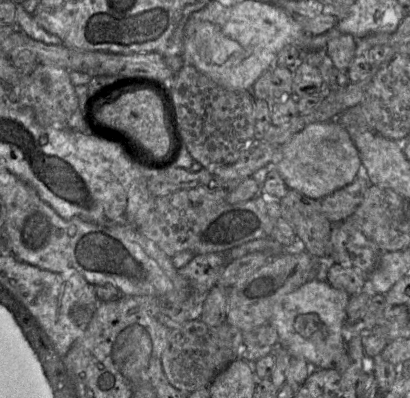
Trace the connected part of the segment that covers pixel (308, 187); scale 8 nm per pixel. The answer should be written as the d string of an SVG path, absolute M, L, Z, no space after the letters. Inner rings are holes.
M336 120L308 125L282 145L282 159L274 166L289 189L321 200L351 184L362 169L360 153L348 131Z

